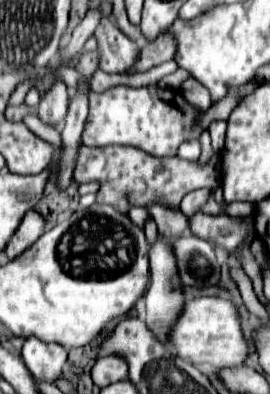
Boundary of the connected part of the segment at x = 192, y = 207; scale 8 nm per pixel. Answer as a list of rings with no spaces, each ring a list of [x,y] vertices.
[[[199,188],[199,190],[193,190],[191,194],[185,194],[183,202],[179,204],[179,210],[181,210],[187,218],[191,218],[193,214],[201,212],[201,206],[209,200],[209,196],[211,196],[211,190],[209,190],[209,188]]]

